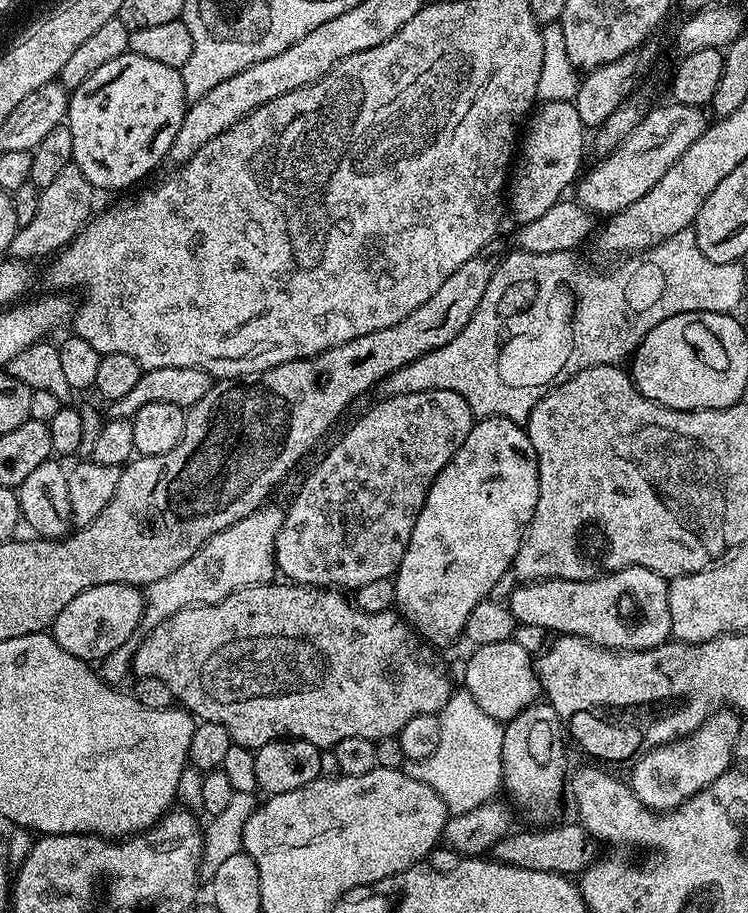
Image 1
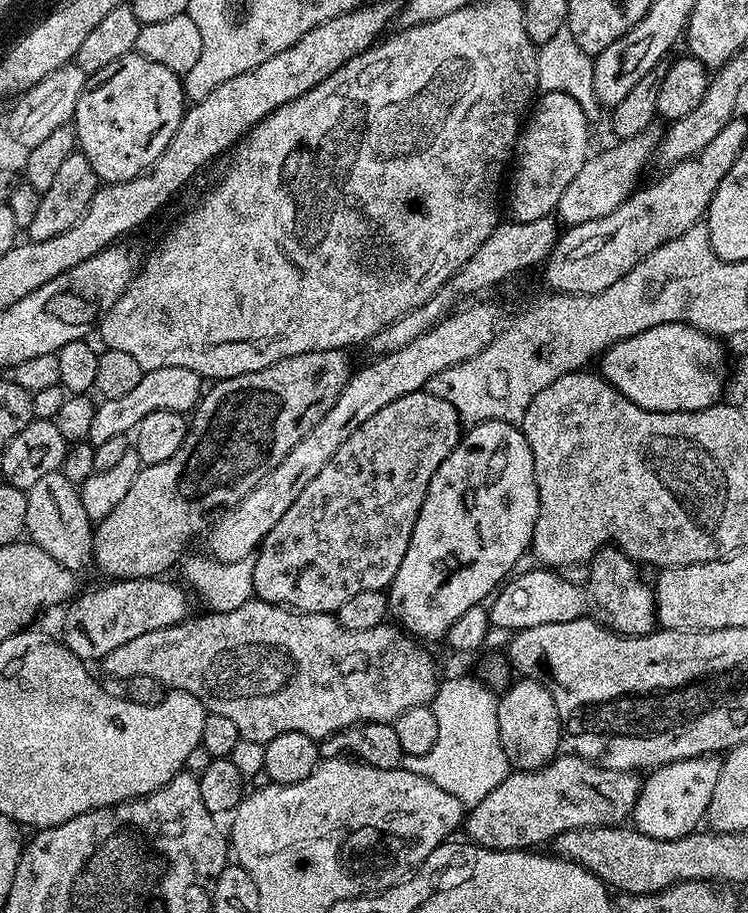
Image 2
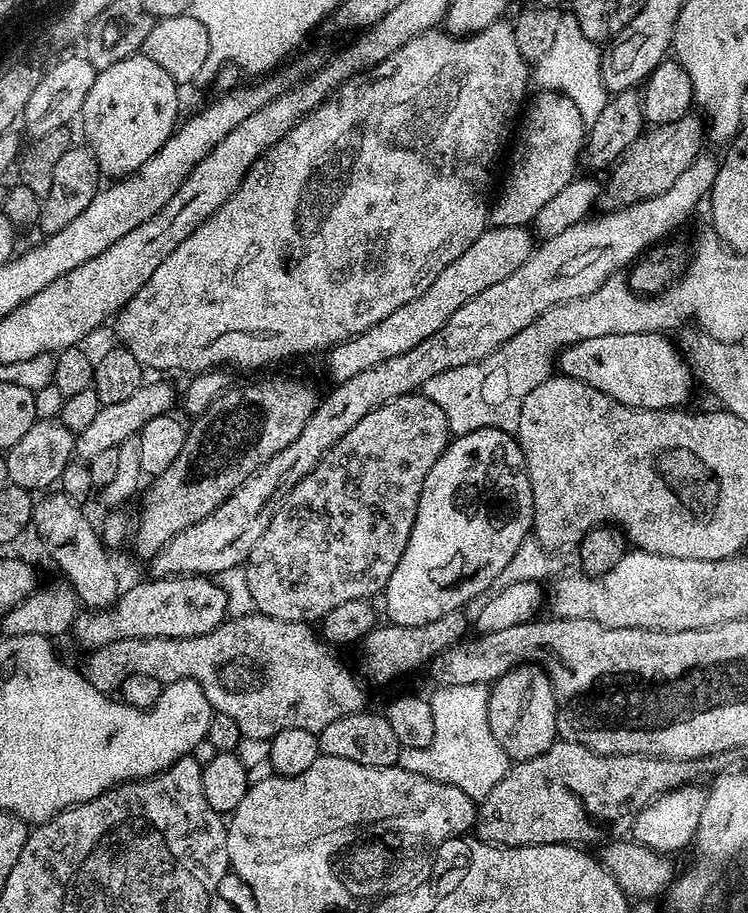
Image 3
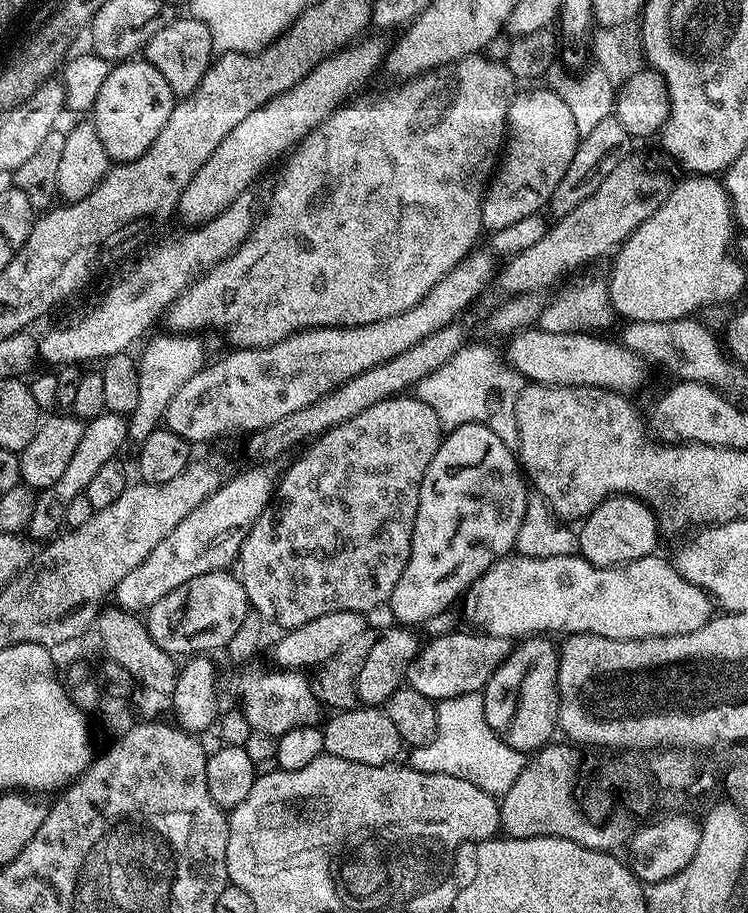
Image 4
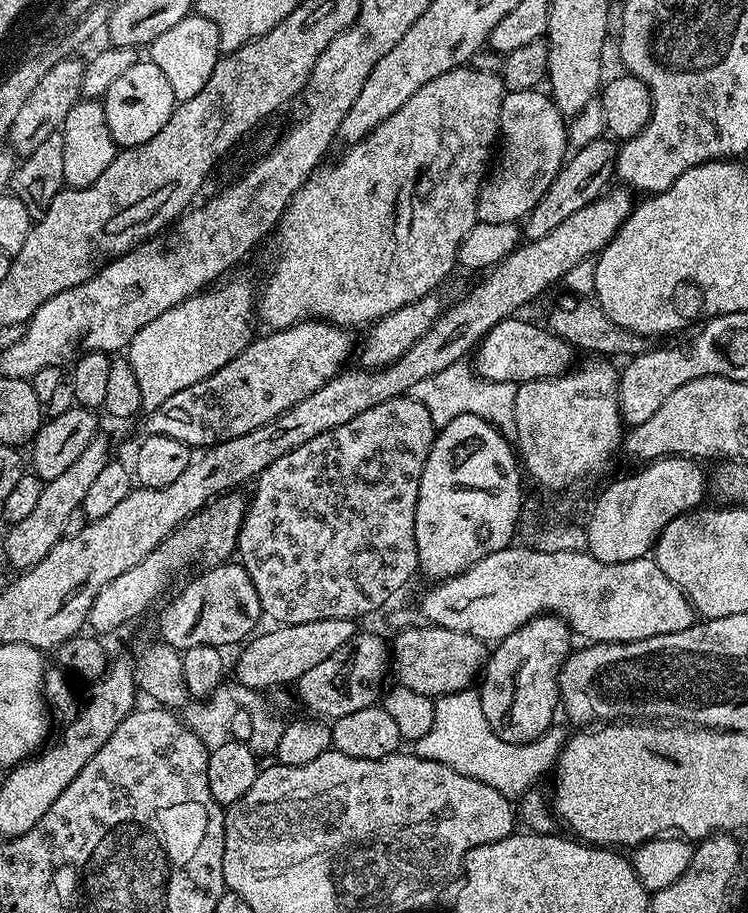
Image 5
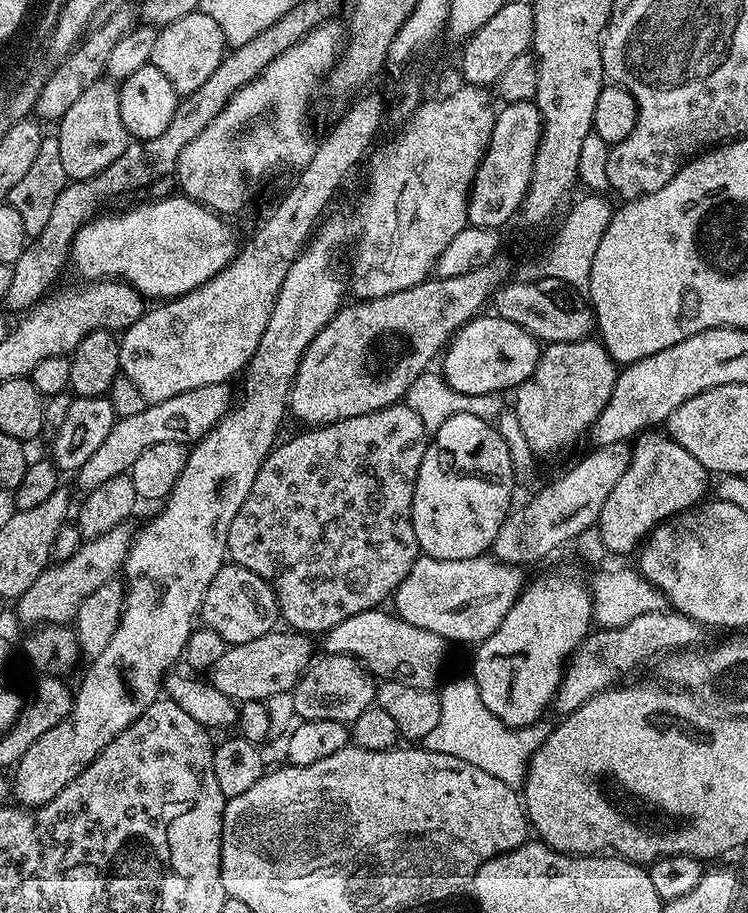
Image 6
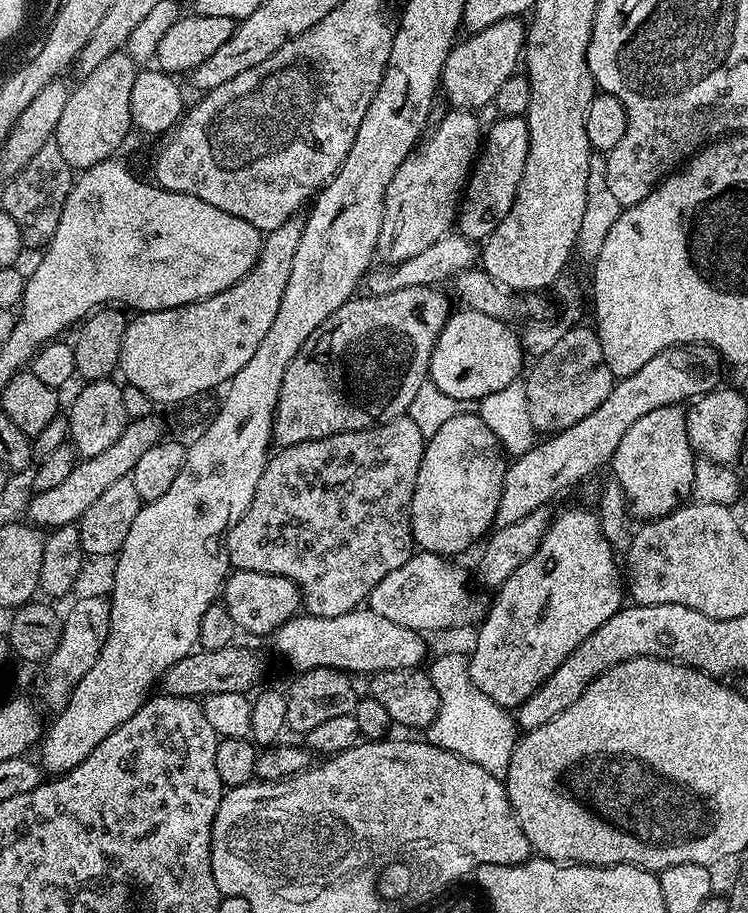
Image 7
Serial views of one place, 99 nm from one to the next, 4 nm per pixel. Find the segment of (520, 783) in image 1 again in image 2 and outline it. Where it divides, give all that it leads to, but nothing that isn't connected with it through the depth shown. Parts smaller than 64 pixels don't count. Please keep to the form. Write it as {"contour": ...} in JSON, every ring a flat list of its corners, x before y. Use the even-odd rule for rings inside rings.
{"contour":[[520,678,509,683,496,701,498,734,504,753,513,769,532,772,556,759,562,748,562,718,550,690,538,680]]}

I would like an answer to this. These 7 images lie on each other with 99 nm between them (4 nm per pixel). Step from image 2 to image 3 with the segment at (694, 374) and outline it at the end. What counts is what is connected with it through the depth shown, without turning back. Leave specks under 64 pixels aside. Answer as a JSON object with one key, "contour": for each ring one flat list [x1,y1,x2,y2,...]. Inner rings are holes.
{"contour":[[647,332,646,334,602,334,602,338,586,338,586,342,578,342,574,346,564,349,558,356,558,368,563,375,586,382,594,386,594,390,602,390,602,394,610,394,618,402,622,402,631,408,667,408,669,410,679,409,692,396,692,384,694,385,694,373,692,365,684,358,684,353,680,351,675,343,668,341,669,337,662,332]]}

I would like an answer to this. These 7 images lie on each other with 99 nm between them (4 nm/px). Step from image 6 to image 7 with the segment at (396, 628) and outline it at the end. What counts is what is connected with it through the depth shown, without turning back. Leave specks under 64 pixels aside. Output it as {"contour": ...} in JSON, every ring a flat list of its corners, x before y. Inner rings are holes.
{"contour":[[364,606,334,618,297,614,276,629,274,639,277,650,288,659,289,666,300,672,309,672,312,668,337,668,349,674,375,674,420,668,428,652,421,633,398,626,398,622,390,622,382,618,382,614,369,612]]}

